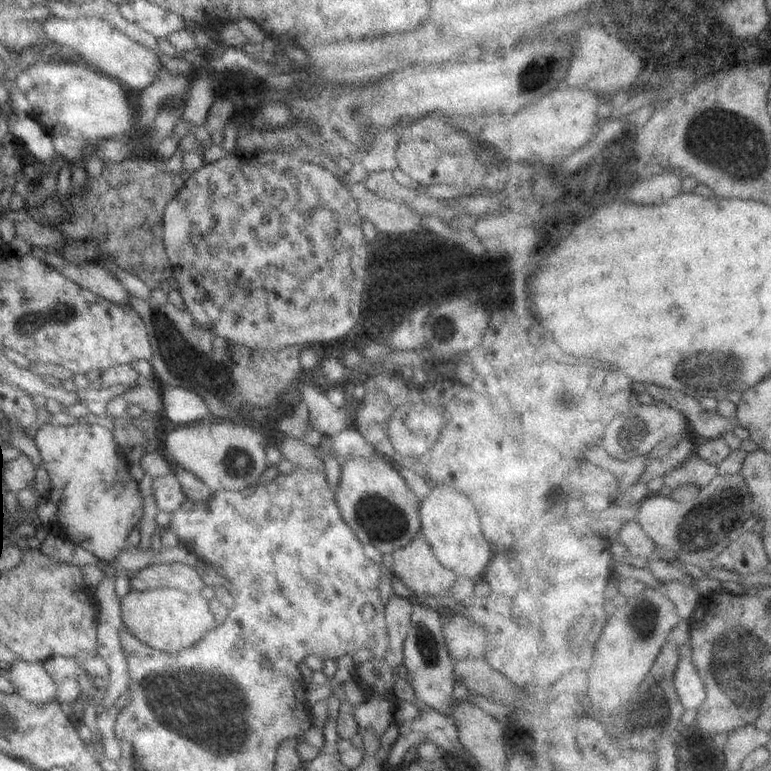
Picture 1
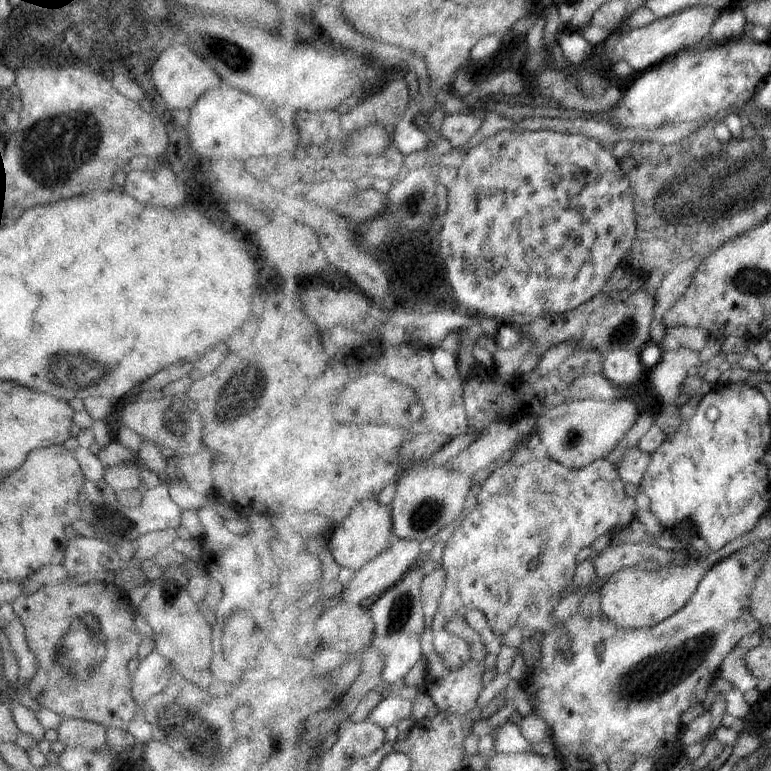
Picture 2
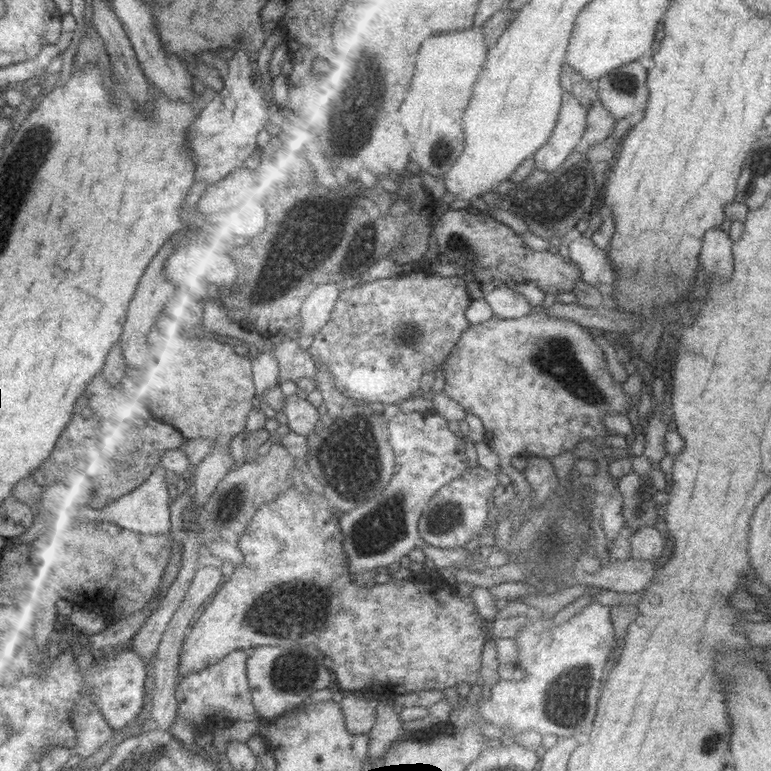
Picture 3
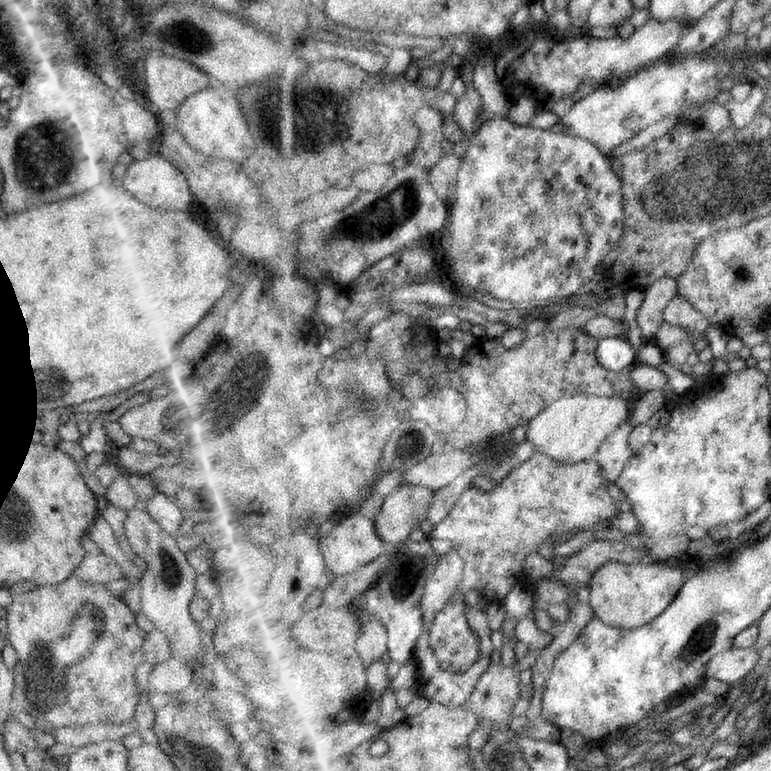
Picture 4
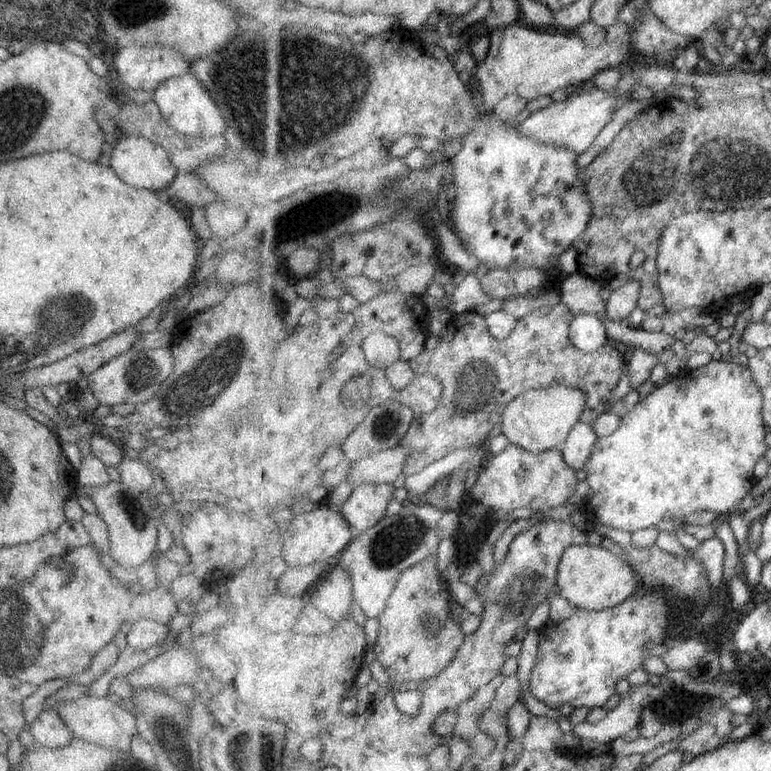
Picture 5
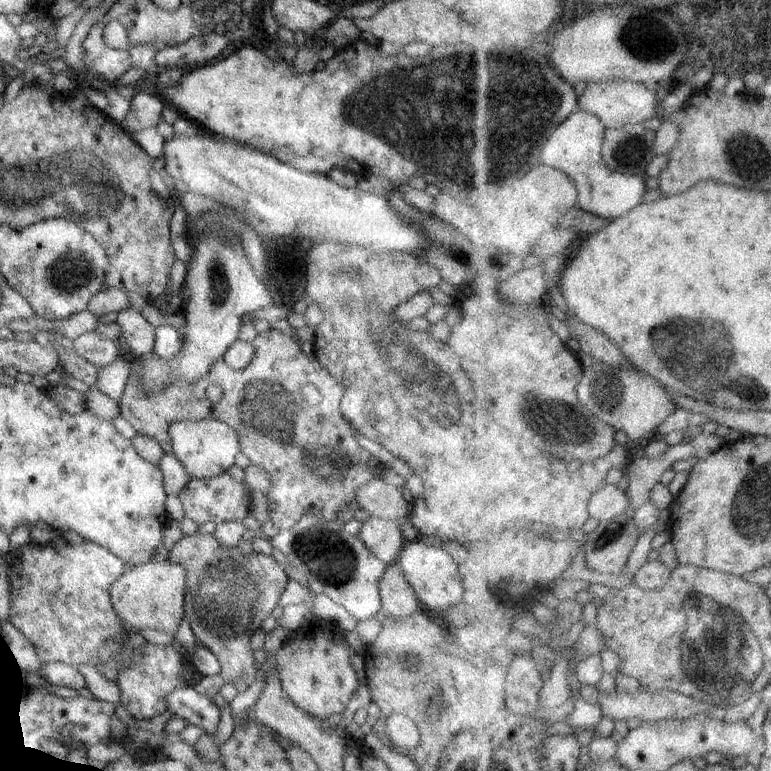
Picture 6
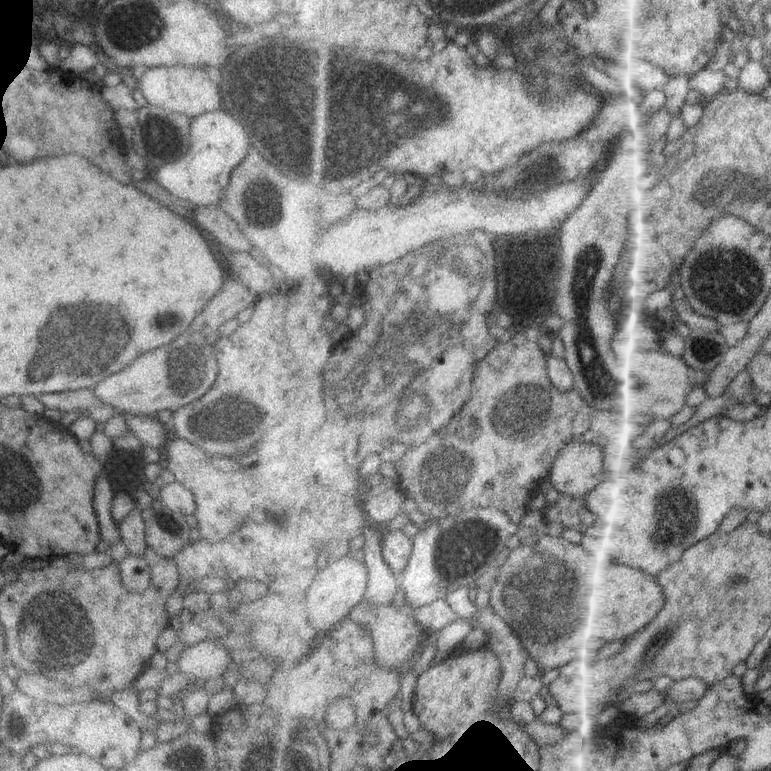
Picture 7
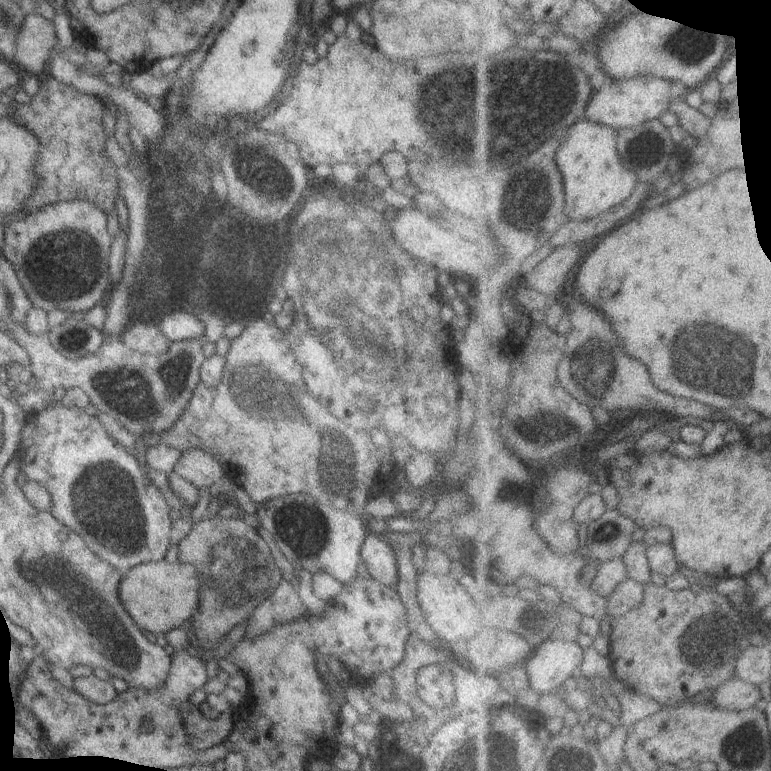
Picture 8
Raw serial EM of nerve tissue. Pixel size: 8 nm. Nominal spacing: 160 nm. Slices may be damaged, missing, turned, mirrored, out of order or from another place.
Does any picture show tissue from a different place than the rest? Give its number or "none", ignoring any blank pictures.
3

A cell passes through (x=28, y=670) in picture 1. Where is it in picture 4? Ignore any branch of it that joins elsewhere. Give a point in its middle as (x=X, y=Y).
(x=732, y=667)

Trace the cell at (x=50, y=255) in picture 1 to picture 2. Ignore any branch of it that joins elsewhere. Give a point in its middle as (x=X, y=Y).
(x=674, y=287)

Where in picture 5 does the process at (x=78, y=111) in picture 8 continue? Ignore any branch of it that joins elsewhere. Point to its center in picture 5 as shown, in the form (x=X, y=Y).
(x=675, y=158)

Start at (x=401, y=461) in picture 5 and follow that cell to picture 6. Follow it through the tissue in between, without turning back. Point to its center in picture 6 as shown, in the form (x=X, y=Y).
(x=380, y=500)

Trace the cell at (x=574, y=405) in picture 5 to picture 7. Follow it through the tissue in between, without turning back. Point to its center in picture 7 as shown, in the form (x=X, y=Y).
(x=580, y=468)

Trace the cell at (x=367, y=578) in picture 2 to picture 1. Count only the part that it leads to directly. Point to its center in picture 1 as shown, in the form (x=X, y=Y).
(x=414, y=565)

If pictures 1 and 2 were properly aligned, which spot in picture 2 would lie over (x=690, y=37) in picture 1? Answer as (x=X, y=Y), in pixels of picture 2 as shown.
(x=105, y=37)

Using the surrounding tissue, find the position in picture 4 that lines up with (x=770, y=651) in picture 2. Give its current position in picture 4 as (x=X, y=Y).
(x=768, y=646)

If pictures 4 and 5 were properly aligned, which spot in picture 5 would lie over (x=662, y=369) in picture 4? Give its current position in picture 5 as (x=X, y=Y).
(x=640, y=355)

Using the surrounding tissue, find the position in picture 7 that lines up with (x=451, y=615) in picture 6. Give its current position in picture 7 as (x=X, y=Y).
(x=319, y=615)

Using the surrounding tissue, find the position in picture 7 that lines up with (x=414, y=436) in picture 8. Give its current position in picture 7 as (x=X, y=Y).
(x=367, y=438)

